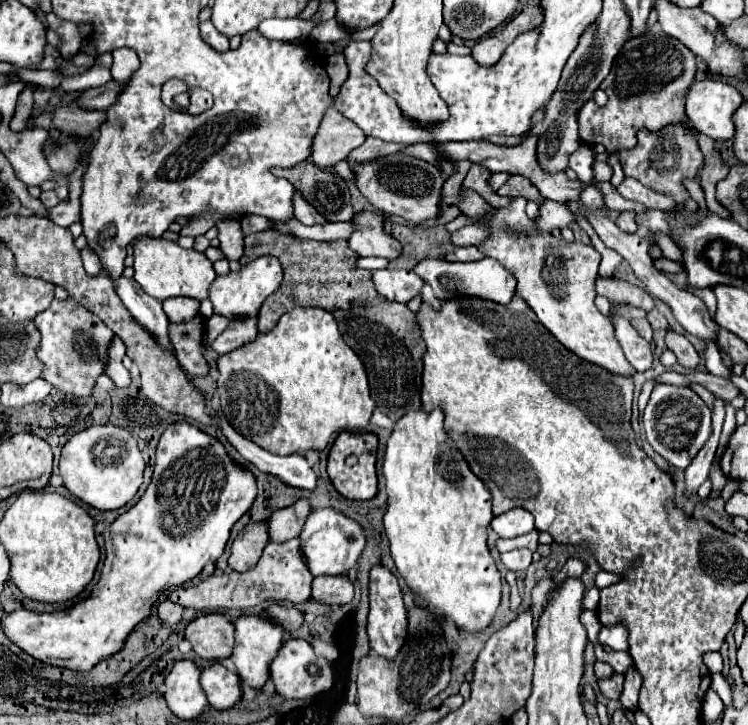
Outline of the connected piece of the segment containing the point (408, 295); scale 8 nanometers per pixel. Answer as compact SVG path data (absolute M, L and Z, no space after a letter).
M404 269L372 271L372 281L388 301L398 301L398 303L412 301L416 295L420 295L424 287L424 281L414 271L404 271Z

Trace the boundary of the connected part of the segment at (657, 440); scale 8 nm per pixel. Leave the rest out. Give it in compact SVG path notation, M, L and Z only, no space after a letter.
M656 385L644 411L644 429L652 449L670 465L684 469L692 463L692 459L712 433L710 409L690 387Z

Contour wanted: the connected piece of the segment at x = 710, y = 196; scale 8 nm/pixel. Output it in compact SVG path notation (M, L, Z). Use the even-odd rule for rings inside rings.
M696 133L698 137L698 143L702 147L702 153L704 153L704 169L702 169L702 189L704 189L704 195L706 195L706 203L708 203L708 211L710 213L716 213L718 217L730 217L728 209L724 209L724 205L720 205L714 197L714 189L716 189L716 183L720 179L724 179L728 175L728 165L724 163L724 159L720 157L718 149L714 147L714 141L706 135L700 135Z

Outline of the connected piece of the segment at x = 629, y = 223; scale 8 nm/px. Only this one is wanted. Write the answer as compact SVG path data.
M622 211L620 217L618 217L618 221L616 221L616 225L618 225L622 231L626 231L626 233L636 233L636 231L638 231L636 221L632 221L632 213L634 213L634 211Z

